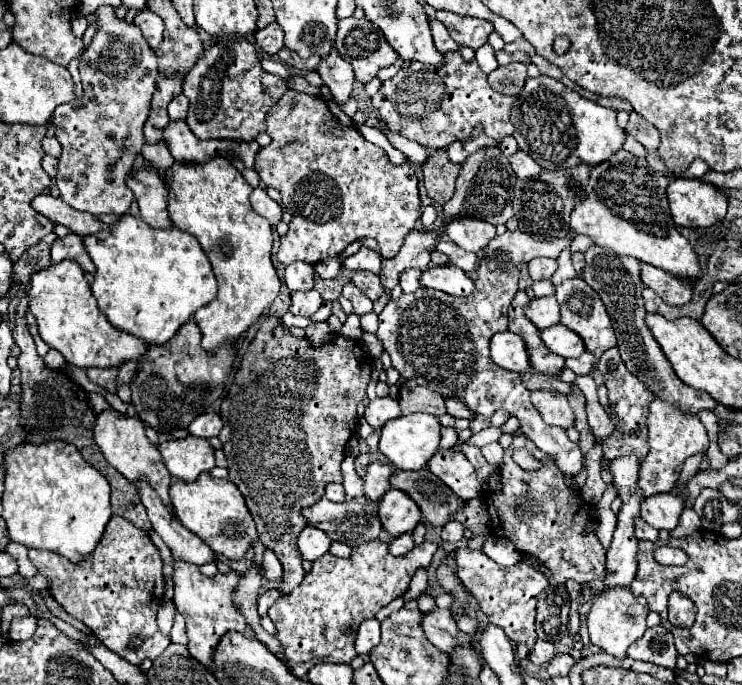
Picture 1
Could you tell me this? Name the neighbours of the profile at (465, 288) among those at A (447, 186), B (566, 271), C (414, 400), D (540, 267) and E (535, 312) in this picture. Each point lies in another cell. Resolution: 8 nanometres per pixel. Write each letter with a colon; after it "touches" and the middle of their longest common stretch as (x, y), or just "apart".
A: apart
B: apart
C: apart
D: apart
E: apart

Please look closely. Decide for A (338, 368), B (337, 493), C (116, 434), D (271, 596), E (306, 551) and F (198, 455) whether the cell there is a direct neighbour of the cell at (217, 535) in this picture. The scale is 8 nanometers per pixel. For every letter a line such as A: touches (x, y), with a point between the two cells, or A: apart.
A: touches (246, 505)
B: apart
C: touches (169, 496)
D: apart
E: apart
F: touches (192, 481)

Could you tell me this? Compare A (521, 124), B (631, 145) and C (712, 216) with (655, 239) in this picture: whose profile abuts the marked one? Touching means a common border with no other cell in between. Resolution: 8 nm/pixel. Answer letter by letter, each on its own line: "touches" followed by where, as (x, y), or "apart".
A: touches (606, 159)
B: touches (632, 153)
C: touches (669, 208)

